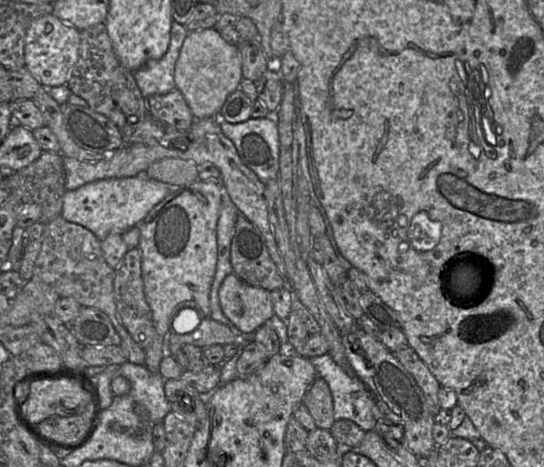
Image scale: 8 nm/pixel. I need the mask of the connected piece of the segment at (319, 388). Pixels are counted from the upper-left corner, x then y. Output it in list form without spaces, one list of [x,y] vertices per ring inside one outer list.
[[[317,376],[302,401],[318,428],[330,430],[334,423],[333,398],[328,383]]]

